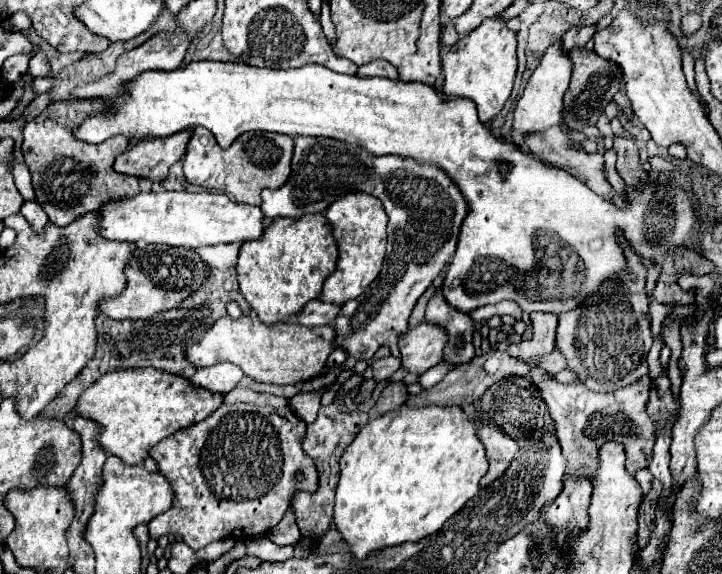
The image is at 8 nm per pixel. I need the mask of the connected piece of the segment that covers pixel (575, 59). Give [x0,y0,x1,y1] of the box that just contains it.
[562,48,622,132]

